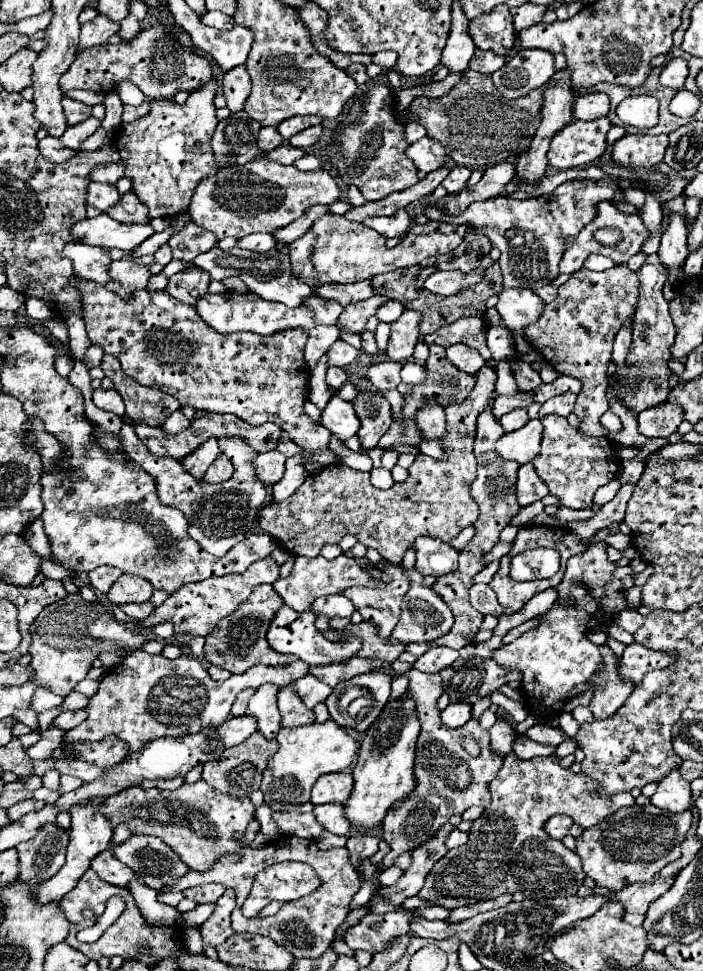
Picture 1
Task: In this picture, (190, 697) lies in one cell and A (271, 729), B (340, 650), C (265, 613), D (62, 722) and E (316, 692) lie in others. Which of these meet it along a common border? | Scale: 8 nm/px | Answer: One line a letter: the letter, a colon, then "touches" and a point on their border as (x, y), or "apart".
A: touches (268, 682)
B: touches (304, 662)
C: touches (264, 664)
D: touches (81, 722)
E: touches (299, 678)

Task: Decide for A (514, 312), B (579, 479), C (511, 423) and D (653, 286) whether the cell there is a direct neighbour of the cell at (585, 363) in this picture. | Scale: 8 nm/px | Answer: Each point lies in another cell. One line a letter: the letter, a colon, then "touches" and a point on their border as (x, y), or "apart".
A: touches (534, 322)
B: touches (589, 436)
C: apart
D: touches (639, 293)

